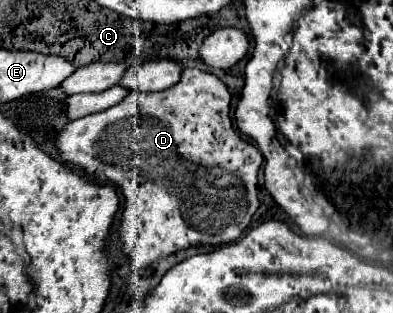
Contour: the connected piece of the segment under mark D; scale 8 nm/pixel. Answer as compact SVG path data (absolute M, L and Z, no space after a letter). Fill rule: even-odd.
M185 69L175 87L155 93L127 95L127 99L115 107L69 121L57 135L57 149L61 151L65 163L79 165L93 179L109 181L123 189L125 213L119 239L125 243L133 271L141 271L149 263L169 253L187 249L189 245L231 243L249 227L259 207L257 171L263 163L263 155L253 143L241 139L241 135L233 129L229 103L231 93L217 75L201 69ZM231 159L237 159L235 163L239 165L229 167Z

